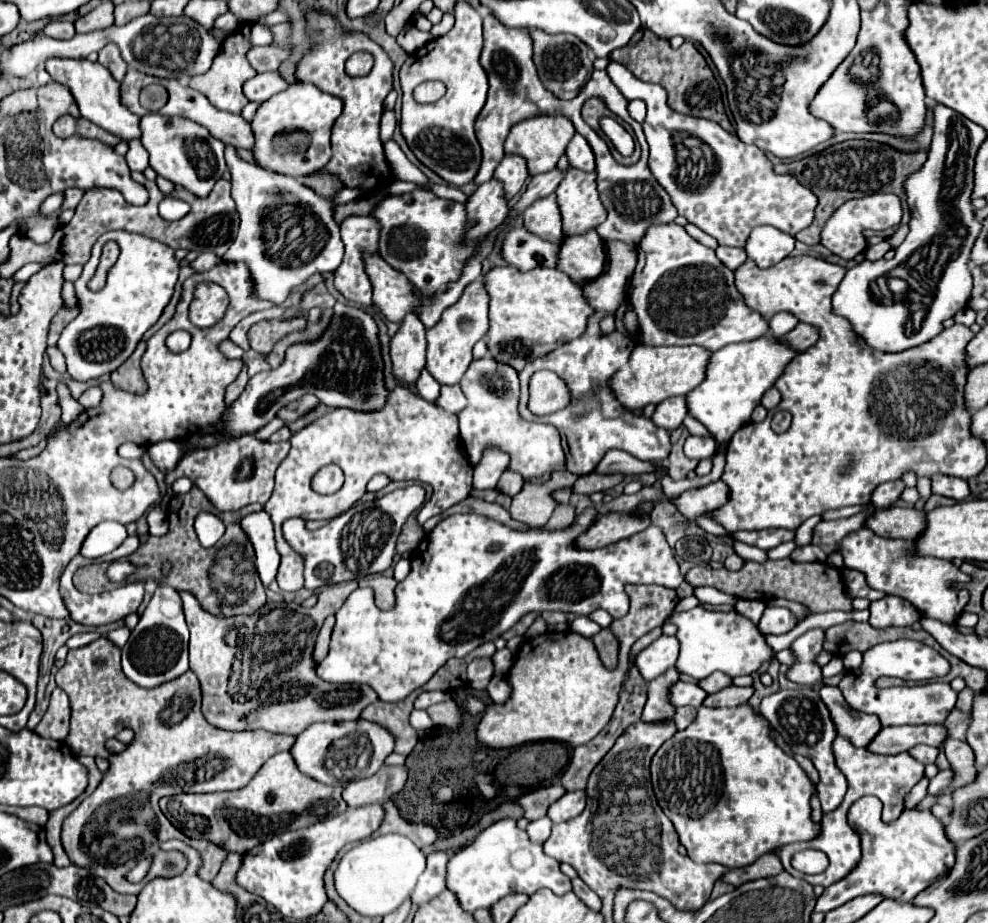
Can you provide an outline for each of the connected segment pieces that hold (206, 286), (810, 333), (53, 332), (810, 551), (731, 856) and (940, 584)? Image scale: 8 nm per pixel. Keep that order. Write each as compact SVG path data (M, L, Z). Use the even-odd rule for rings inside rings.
M199 283L195 291L195 299L191 303L191 323L197 327L211 327L221 321L227 309L227 293L223 287L215 283Z
M799 323L791 333L787 333L783 337L783 341L793 345L793 349L797 349L797 351L805 351L805 349L813 347L817 343L817 339L819 339L819 329L809 323Z
M75 305L75 307L63 307L57 315L55 315L55 319L53 319L53 323L51 323L51 327L49 327L49 345L57 345L57 339L59 339L59 335L61 335L61 331L63 331L63 327L73 319L73 317L77 317L77 311L79 311L79 307Z
M807 545L807 547L797 547L797 549L791 553L791 561L797 561L797 563L825 561L825 555L823 555L823 549L821 549L821 547L817 547L817 545Z
M739 705L739 707L733 707L733 709L699 707L695 721L685 731L677 731L671 739L667 739L661 745L661 749L653 755L653 761L651 761L651 783L653 783L653 791L655 791L655 797L657 797L657 803L661 805L663 813L675 825L679 841L687 849L687 857L691 861L695 861L695 863L719 863L719 865L725 865L727 869L737 869L737 867L751 865L753 861L757 861L757 857L761 857L761 855L777 849L777 847L783 847L787 843L797 843L797 841L811 841L813 837L817 837L817 833L821 833L821 825L811 819L811 797L815 795L815 783L797 765L797 761L791 755L787 755L773 741L769 721L765 721L749 705Z
M863 527L845 535L845 539L841 541L841 553L845 559L845 567L861 571L873 589L907 599L925 617L939 619L943 623L955 623L955 619L961 615L963 607L969 601L967 589L953 591L949 587L953 581L971 581L969 575L961 573L959 567L955 567L951 561L915 555L915 547L907 547L903 539L877 537L871 529Z

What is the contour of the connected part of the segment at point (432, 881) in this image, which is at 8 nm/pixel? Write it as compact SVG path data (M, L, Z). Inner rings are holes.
M443 851L427 855L427 869L419 877L419 883L411 895L411 901L415 905L421 905L425 901L431 901L441 891L445 891L445 867L447 867L449 855Z

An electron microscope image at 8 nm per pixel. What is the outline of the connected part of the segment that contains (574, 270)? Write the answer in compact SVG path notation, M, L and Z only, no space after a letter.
M595 229L581 235L565 235L557 269L567 273L575 283L589 281L605 269L605 244Z

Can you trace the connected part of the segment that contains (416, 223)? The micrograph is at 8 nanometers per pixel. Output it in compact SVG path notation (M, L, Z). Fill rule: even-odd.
M411 191L403 195L387 195L383 197L375 209L369 213L381 225L379 237L379 255L397 271L405 273L413 289L421 293L421 297L435 297L445 293L445 289L461 277L461 269L465 261L477 253L481 241L489 237L483 235L479 239L465 239L467 229L475 223L467 219L465 205L447 201L437 197L431 191Z

